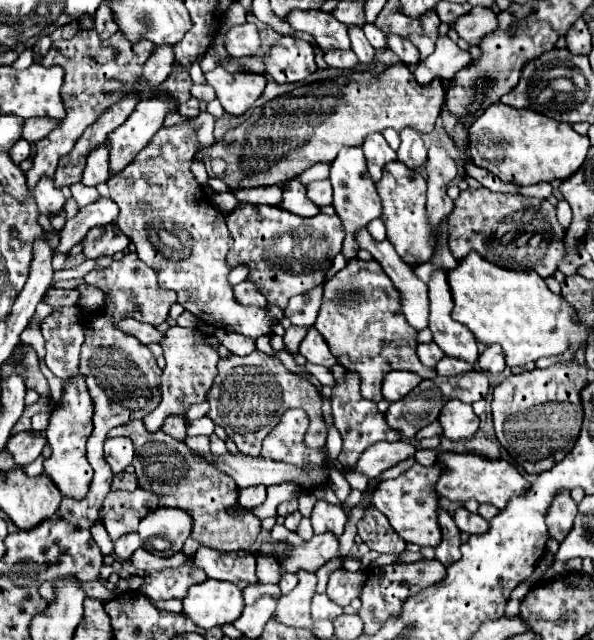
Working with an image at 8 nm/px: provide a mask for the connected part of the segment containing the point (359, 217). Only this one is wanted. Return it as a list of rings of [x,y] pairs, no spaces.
[[[360,146],[342,148],[338,158],[330,166],[330,182],[334,188],[334,204],[332,206],[336,208],[336,214],[342,218],[342,224],[346,228],[346,240],[344,240],[342,254],[350,260],[350,258],[356,258],[356,252],[358,252],[358,246],[354,244],[354,228],[362,228],[370,220],[382,216],[382,200],[378,196],[374,180],[368,174],[366,158],[364,158],[364,152]]]

